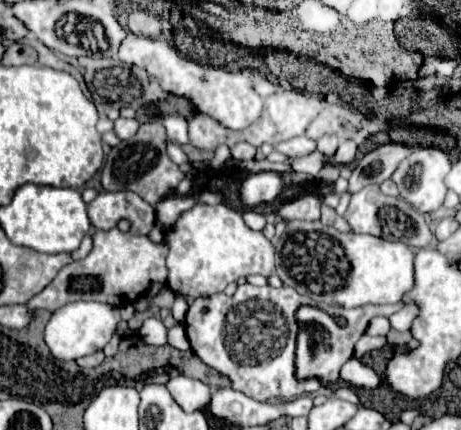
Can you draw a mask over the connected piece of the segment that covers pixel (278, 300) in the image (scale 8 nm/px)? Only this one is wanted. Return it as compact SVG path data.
M244 284L238 286L234 296L226 296L224 292L212 294L208 298L194 298L190 302L190 308L186 312L186 336L190 340L192 350L198 354L198 358L216 368L218 372L226 374L232 380L232 388L244 392L246 396L266 402L270 398L298 398L302 394L316 392L322 382L318 378L314 380L298 380L296 378L296 366L294 366L294 344L298 336L298 322L296 322L296 310L300 306L316 306L310 302L310 298L300 296L294 288L272 288L272 286L252 286Z

